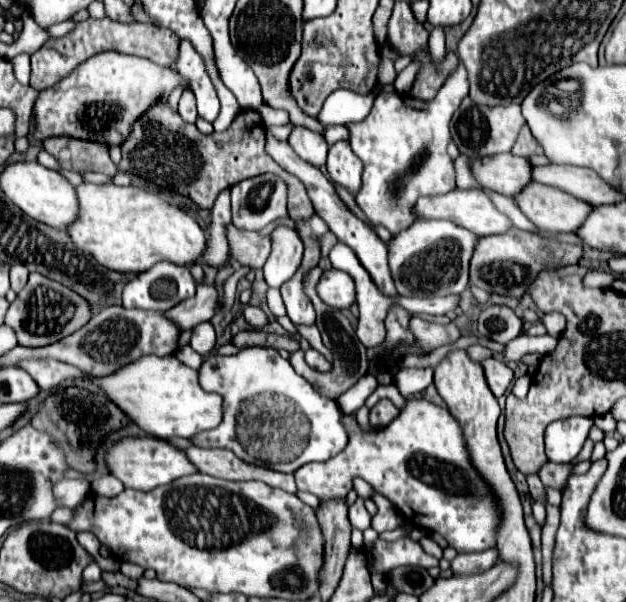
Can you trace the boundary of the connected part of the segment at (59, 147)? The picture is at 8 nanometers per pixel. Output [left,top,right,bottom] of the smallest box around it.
[44,136,118,178]

